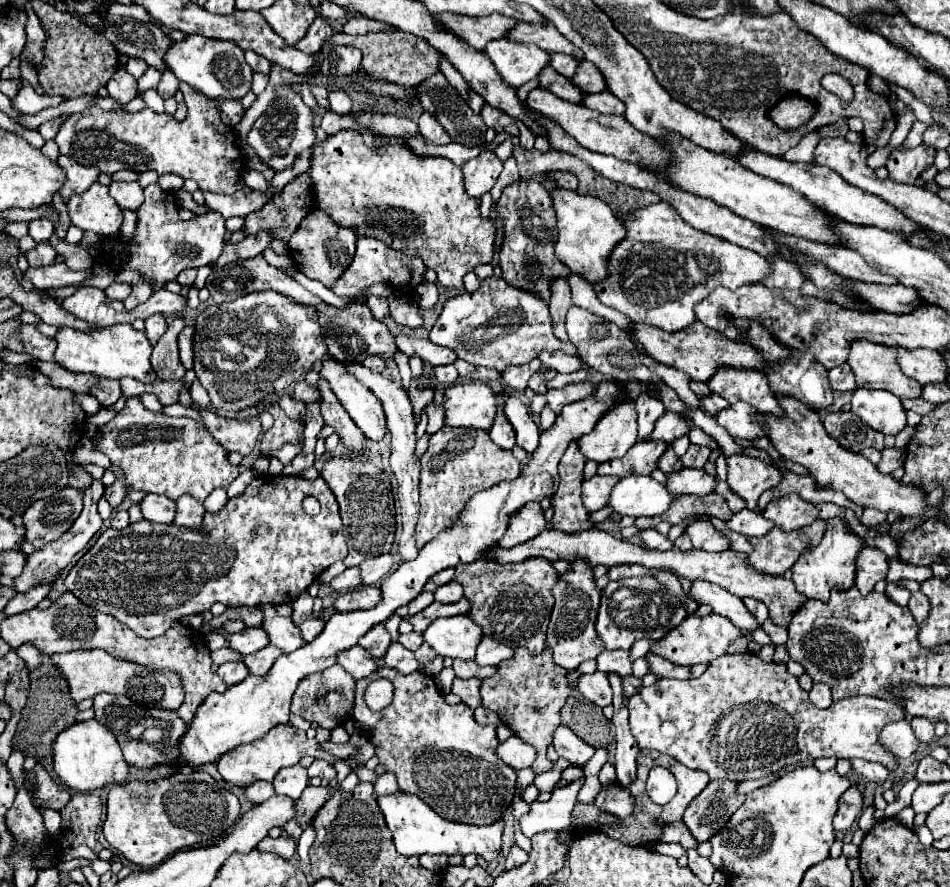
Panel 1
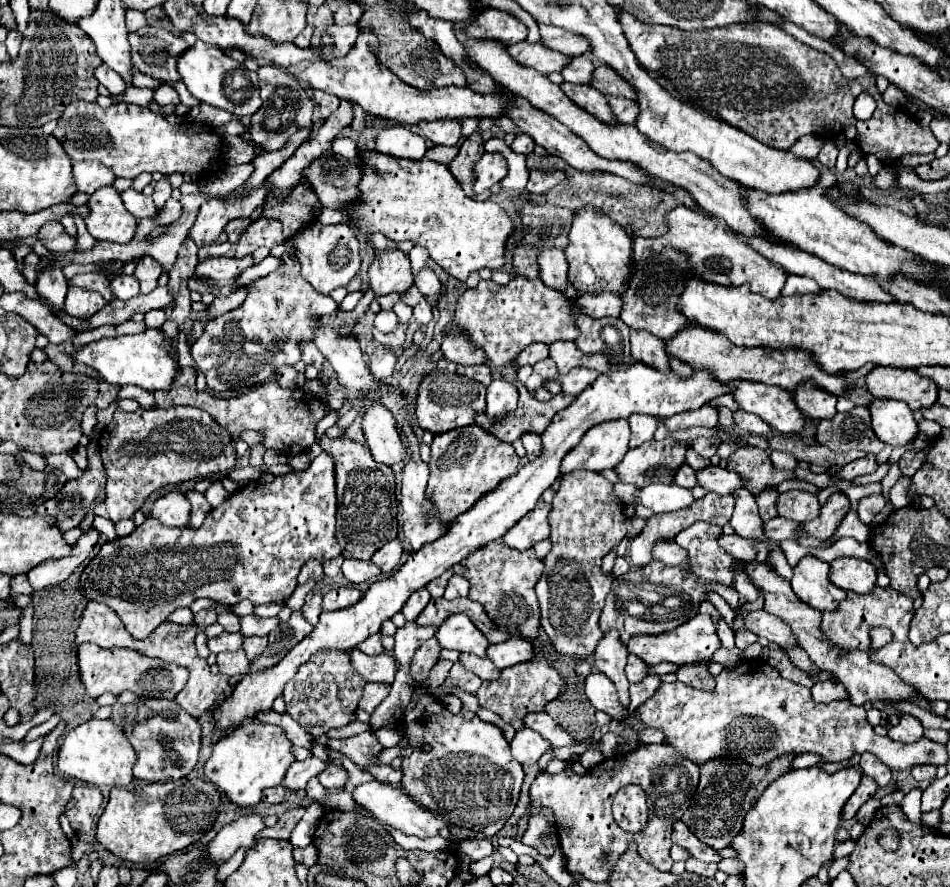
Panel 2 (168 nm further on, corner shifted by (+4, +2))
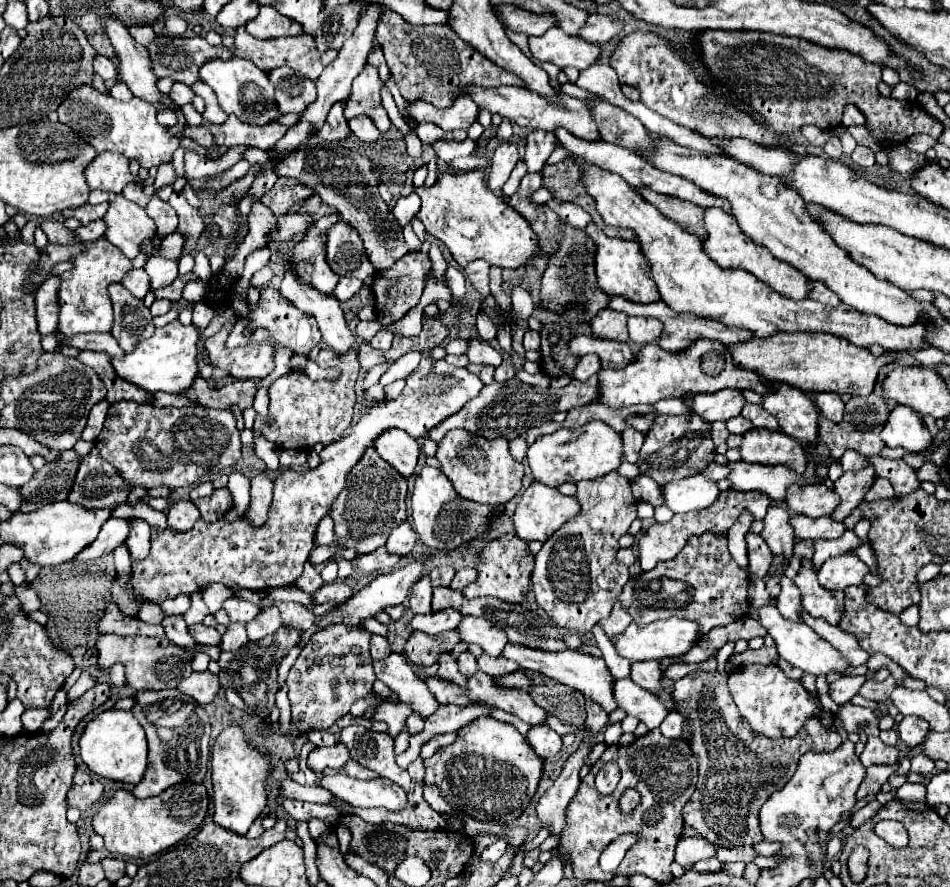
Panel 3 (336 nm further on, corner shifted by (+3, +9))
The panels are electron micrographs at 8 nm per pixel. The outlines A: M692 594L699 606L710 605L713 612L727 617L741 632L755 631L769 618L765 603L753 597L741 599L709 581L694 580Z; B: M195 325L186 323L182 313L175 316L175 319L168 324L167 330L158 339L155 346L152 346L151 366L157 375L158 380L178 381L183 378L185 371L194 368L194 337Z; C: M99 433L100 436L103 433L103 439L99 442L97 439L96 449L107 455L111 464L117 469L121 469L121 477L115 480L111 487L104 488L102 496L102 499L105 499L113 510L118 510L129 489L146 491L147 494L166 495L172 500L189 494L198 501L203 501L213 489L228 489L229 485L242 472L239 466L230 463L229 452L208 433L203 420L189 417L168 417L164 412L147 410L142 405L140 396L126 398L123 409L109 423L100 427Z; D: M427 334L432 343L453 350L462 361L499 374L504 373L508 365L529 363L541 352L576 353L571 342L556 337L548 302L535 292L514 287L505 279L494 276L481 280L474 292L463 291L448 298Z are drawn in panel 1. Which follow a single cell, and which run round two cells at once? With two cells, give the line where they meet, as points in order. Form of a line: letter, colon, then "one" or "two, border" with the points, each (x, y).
A: two, border (742, 599), (742, 602), (749, 611), (762, 623)
B: two, border (186, 323), (177, 337), (180, 362), (186, 369)
C: one
D: one

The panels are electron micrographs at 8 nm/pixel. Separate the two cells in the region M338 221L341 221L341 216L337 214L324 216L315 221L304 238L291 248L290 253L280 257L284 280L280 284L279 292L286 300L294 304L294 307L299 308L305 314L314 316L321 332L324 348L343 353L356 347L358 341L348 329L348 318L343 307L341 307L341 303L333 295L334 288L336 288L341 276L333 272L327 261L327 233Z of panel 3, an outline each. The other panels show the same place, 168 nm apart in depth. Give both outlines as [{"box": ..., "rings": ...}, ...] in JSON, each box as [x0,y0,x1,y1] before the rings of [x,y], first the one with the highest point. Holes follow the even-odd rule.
[{"box":[287,214,341,295],"rings":[[[337,214],[315,221],[304,238],[295,243],[287,255],[293,259],[295,270],[302,282],[330,295],[333,295],[341,276],[334,273],[328,264],[326,242],[327,233],[338,221],[341,221],[341,216]]]},{"box":[279,255,358,353],"rings":[[[287,255],[281,256],[280,262],[283,268],[284,280],[282,280],[280,284],[279,292],[286,300],[294,304],[294,307],[299,308],[302,312],[305,312],[305,314],[314,316],[321,332],[322,346],[327,349],[335,350],[338,353],[343,353],[351,350],[352,347],[356,347],[358,345],[357,338],[355,338],[355,335],[348,329],[348,318],[338,299],[335,298],[334,295],[320,292],[317,288],[310,287],[309,284],[302,282],[298,277],[291,257]]]}]

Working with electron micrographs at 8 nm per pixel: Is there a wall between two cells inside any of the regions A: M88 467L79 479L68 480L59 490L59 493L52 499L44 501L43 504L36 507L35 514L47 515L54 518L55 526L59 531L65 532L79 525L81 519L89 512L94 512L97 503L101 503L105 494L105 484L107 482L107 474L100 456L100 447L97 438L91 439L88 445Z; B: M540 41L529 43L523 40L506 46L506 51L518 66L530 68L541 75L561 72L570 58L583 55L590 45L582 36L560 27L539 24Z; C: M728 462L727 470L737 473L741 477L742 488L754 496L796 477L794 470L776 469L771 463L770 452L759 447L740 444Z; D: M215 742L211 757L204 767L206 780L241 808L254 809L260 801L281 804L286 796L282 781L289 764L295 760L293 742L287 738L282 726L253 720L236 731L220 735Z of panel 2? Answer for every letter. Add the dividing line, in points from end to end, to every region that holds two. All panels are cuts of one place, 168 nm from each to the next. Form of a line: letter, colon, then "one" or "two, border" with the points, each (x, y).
A: one
B: two, border (538, 42), (554, 49), (570, 57)
C: one
D: two, border (281, 784), (274, 784), (265, 788), (261, 792), (262, 800)

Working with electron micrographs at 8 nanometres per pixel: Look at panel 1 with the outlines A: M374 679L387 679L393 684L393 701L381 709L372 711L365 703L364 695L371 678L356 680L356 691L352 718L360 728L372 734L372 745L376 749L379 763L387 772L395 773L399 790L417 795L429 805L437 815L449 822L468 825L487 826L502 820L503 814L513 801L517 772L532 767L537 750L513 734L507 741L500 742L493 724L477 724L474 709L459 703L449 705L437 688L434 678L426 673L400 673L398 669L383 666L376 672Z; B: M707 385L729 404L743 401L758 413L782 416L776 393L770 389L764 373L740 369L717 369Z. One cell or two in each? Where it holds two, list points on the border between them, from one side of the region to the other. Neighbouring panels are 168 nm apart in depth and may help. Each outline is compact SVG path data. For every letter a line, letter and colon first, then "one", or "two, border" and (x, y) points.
A: two, border (499, 741), (495, 750), (496, 755), (504, 763), (509, 764), (516, 772)
B: one

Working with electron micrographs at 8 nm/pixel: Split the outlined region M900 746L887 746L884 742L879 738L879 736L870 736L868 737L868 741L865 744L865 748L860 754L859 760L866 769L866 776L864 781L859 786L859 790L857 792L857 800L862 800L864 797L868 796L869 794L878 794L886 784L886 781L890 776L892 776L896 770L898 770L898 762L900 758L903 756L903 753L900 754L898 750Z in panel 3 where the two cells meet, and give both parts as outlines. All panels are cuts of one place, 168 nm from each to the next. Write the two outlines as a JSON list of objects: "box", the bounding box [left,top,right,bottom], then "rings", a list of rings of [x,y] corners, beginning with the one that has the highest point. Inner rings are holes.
[{"box":[859,736,903,769],"rings":[[[870,736],[859,760],[864,769],[872,765],[894,765],[903,756],[903,753],[898,752],[899,749],[898,745],[887,746],[879,736]]]},{"box":[857,763,898,800],"rings":[[[898,763],[894,765],[872,765],[866,769],[864,781],[859,786],[857,800],[862,800],[869,794],[878,794],[886,781],[898,770]]]}]

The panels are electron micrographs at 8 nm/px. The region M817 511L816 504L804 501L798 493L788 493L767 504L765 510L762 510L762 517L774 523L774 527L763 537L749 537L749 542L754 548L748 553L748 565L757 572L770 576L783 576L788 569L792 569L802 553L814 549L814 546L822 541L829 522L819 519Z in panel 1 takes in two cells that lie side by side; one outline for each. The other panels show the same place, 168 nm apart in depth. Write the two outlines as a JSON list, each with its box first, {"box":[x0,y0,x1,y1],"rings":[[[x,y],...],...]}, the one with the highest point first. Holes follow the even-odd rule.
[{"box":[762,493,818,531],"rings":[[[788,493],[767,504],[762,510],[762,517],[783,531],[793,531],[811,526],[818,519],[817,511],[816,504],[804,501],[798,493]]]},{"box":[747,518,828,576],"rings":[[[818,518],[808,528],[783,531],[774,526],[763,537],[749,537],[754,548],[748,553],[747,563],[757,572],[783,576],[802,553],[822,541],[828,524],[827,520]]]}]

